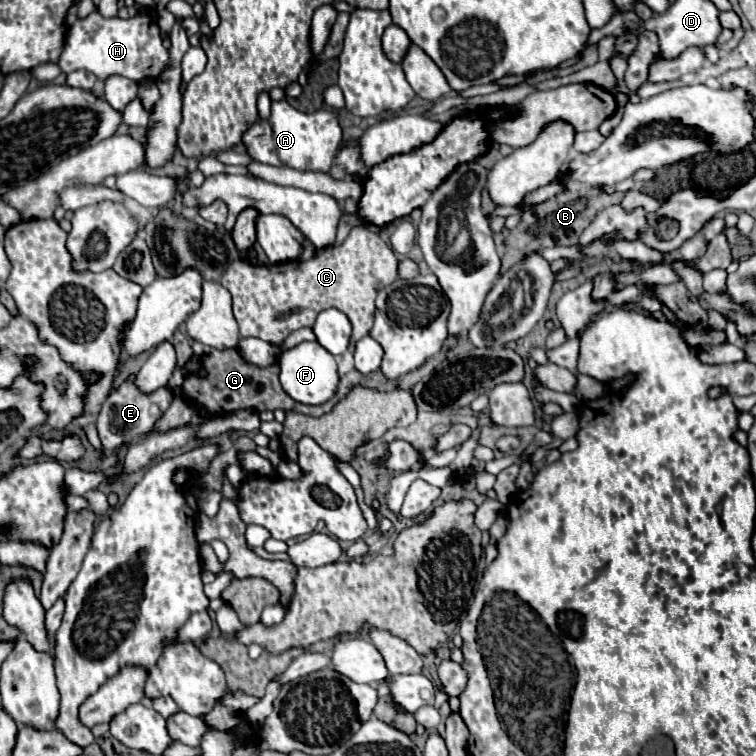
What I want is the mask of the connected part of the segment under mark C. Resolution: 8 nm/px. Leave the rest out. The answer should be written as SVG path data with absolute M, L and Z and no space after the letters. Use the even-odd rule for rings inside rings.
M352 228L342 246L322 248L310 260L268 266L236 260L222 274L220 284L232 294L232 310L242 338L254 336L280 346L292 330L310 328L318 312L336 308L352 322L350 350L354 350L354 344L366 336L374 324L374 300L380 286L392 284L396 278L398 258L394 250L376 232Z

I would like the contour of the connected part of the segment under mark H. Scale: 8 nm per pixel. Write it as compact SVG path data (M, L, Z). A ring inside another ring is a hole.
M148 10L132 18L104 18L100 12L92 12L84 20L76 20L66 32L66 46L58 58L62 72L88 70L100 82L106 82L110 76L124 76L136 82L158 80L170 64L170 52L162 44L158 16Z

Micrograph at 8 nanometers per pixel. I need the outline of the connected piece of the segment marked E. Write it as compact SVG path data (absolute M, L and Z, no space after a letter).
M130 378L128 382L124 382L116 392L108 394L108 398L102 404L102 410L98 414L98 436L104 448L114 450L120 444L130 444L134 440L140 440L144 436L150 436L154 422L166 412L166 408L172 402L172 392L168 388L160 388L152 394L142 394L136 386L134 386L134 378Z

